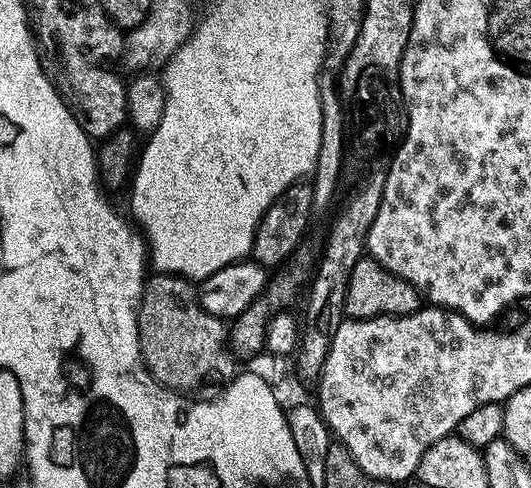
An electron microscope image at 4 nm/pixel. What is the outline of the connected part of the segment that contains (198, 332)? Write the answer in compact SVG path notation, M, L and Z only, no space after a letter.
M152 273L147 276L136 324L140 330L140 354L144 366L162 386L169 387L171 391L192 393L188 391L195 387L204 387L207 383L227 385L236 378L238 359L230 346L230 331L225 320L202 309L197 288L182 275Z

